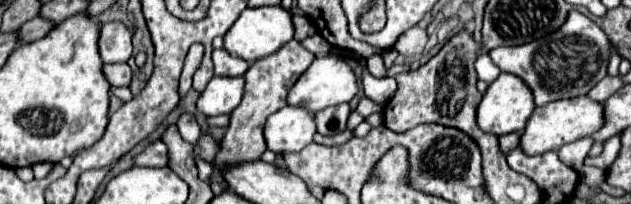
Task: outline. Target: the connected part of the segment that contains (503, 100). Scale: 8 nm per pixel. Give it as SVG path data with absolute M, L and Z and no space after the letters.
M502 72L486 90L486 94L482 96L482 102L478 106L478 126L484 132L492 132L496 136L502 134L510 134L516 130L524 130L528 118L534 112L534 96L532 90L528 90L526 82L522 82L522 78Z

